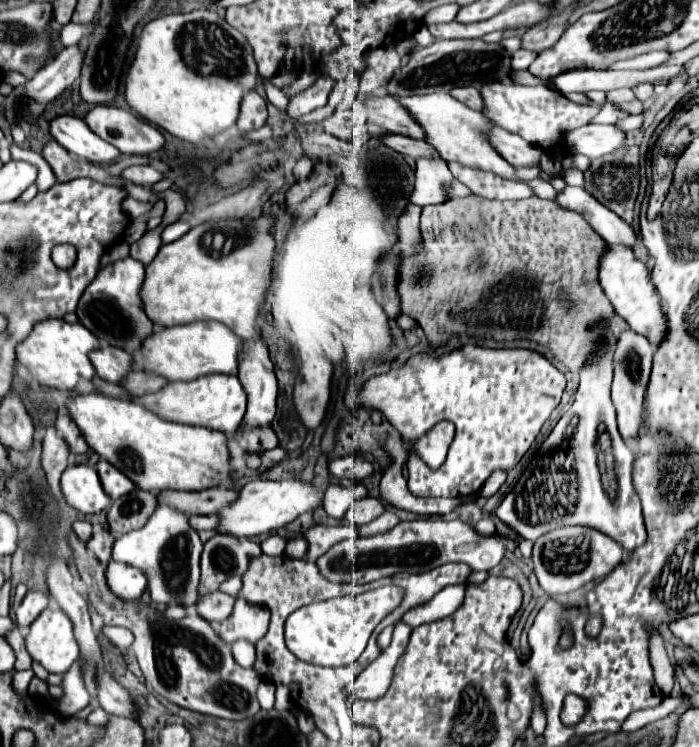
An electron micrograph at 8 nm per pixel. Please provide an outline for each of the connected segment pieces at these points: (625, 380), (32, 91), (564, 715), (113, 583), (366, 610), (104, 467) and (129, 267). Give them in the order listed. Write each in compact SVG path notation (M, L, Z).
M631 330L623 332L617 350L613 356L613 366L615 366L615 376L613 376L613 404L617 408L617 424L619 424L619 434L623 440L631 440L639 436L641 424L643 424L643 402L645 402L645 392L647 392L647 378L651 372L653 364L653 346L649 340L641 334L635 334Z
M77 46L63 48L47 66L35 74L33 80L25 84L21 94L37 104L47 104L73 84L73 80L79 76L81 62L83 54Z
M569 694L565 698L565 704L563 704L563 712L561 712L561 722L565 726L575 726L579 722L579 718L583 718L587 714L587 700L575 696L575 694Z
M109 562L107 584L115 596L123 600L135 600L135 598L141 598L143 590L147 588L147 578L143 576L143 572L139 572L137 568L131 568L129 564Z
M383 586L359 596L343 596L325 602L315 602L295 610L285 622L285 642L287 648L305 662L319 666L349 666L365 650L373 628L399 606L403 598L401 588Z
M107 460L97 462L97 472L99 472L99 478L101 478L105 492L113 500L117 500L119 496L123 496L135 488L135 484L123 472L119 472L115 466L111 466Z
M123 258L119 262L103 266L77 304L79 322L85 328L89 328L95 336L99 336L99 342L123 348L129 354L137 352L143 340L153 334L155 326L143 310L143 298L139 294L143 282L145 282L145 266L135 258Z

